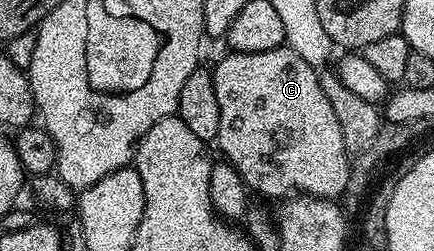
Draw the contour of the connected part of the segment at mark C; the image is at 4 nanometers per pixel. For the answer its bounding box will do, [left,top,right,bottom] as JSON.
[211,45,351,200]

